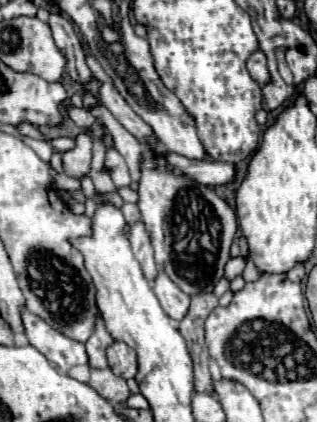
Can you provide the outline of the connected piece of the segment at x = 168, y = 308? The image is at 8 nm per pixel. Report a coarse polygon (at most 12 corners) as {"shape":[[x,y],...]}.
{"shape":[[162,270],[154,294],[172,320],[182,320],[190,308],[184,294]]}

